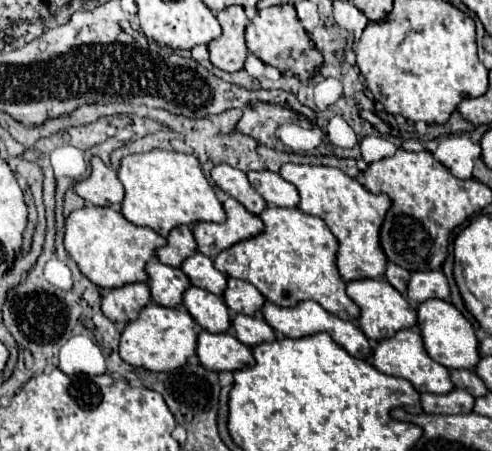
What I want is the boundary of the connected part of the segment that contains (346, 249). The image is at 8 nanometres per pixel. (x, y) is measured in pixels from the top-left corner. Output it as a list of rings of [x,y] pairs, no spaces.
[[[284,164],[280,168],[280,176],[298,188],[298,208],[306,214],[322,218],[338,238],[338,272],[346,282],[384,276],[384,264],[388,264],[388,258],[384,252],[380,252],[380,224],[384,224],[384,216],[392,206],[388,196],[372,194],[358,180],[346,176],[338,168],[328,166]]]

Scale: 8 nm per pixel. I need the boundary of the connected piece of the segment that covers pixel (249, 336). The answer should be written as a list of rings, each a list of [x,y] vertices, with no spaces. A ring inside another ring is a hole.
[[[238,314],[232,320],[232,328],[236,332],[236,338],[246,344],[246,346],[256,346],[262,342],[272,342],[276,340],[274,330],[268,326],[268,322],[262,316],[244,316]]]

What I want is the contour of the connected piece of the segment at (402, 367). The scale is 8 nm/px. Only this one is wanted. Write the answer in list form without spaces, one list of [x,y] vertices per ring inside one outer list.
[[[414,328],[400,330],[394,338],[388,338],[388,340],[378,342],[378,346],[374,348],[372,364],[374,364],[374,368],[380,370],[382,374],[400,376],[400,378],[410,380],[418,392],[444,394],[444,392],[452,392],[452,388],[454,388],[452,378],[450,378],[450,370],[444,368],[442,364],[436,364],[436,362],[428,356],[428,352],[424,352],[424,340],[420,340],[420,332],[414,330]]]

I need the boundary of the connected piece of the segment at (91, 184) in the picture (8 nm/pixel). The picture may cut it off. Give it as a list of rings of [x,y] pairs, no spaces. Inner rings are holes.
[[[92,158],[92,174],[74,186],[76,194],[94,206],[118,208],[124,200],[124,186],[120,184],[116,170],[106,166],[100,158]]]

